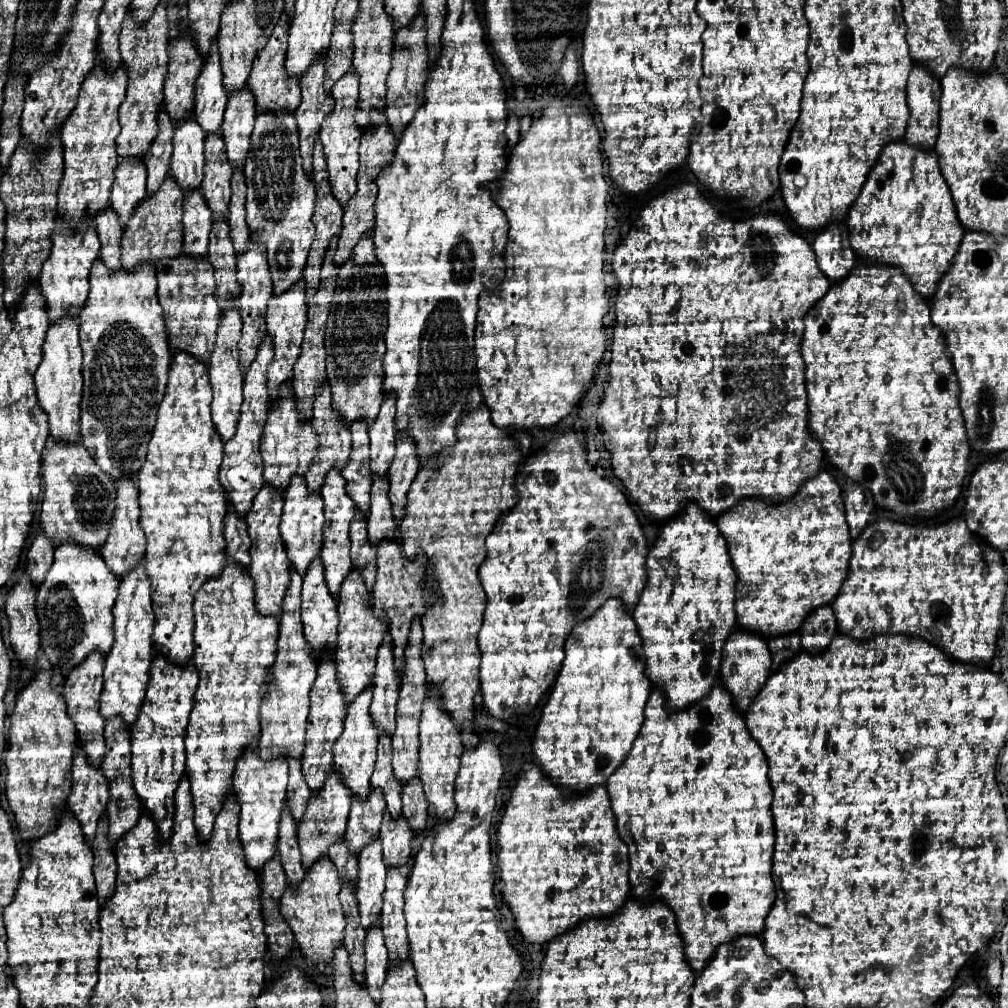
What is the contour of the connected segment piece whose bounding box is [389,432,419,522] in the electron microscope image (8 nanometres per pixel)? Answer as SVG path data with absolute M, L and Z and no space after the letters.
M407 432L399 434L397 438L397 452L393 458L393 464L389 468L389 498L393 506L393 518L399 522L403 520L403 510L407 504L407 490L411 482L415 480L417 468L417 456L415 456L415 442L407 436Z

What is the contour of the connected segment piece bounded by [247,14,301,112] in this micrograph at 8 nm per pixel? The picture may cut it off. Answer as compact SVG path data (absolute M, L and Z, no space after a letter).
M285 14L281 16L279 24L275 26L267 46L257 54L253 62L253 72L247 78L247 88L255 96L255 108L259 110L295 110L301 102L301 92L299 92L299 80L289 78L285 70L285 52L287 52L287 32L289 32L289 22Z

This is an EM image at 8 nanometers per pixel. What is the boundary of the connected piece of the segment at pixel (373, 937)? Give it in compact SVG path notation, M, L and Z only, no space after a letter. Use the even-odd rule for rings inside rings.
M375 926L367 932L367 938L365 938L365 958L367 958L367 970L365 970L365 986L371 994L371 998L379 1004L381 1002L381 994L379 994L379 988L383 986L385 982L385 976L387 976L387 948L385 948L385 942L383 942L383 934L381 934L381 928Z

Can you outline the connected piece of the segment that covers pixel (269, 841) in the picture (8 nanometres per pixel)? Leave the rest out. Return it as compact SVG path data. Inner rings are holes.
M257 746L247 748L245 754L237 760L235 778L233 778L233 794L241 806L239 840L245 850L247 866L261 874L263 866L275 856L275 850L277 850L279 820L287 800L287 762L283 758L265 762L259 758L257 752L259 752Z

